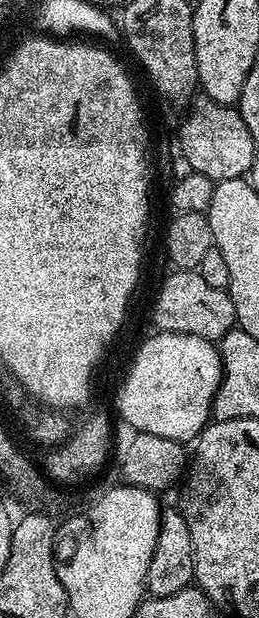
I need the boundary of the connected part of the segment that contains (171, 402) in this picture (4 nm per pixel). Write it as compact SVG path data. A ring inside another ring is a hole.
M161 331L153 335L134 353L134 362L118 389L118 413L131 425L131 430L181 443L193 442L212 417L214 396L222 382L222 354L215 342L196 335Z

